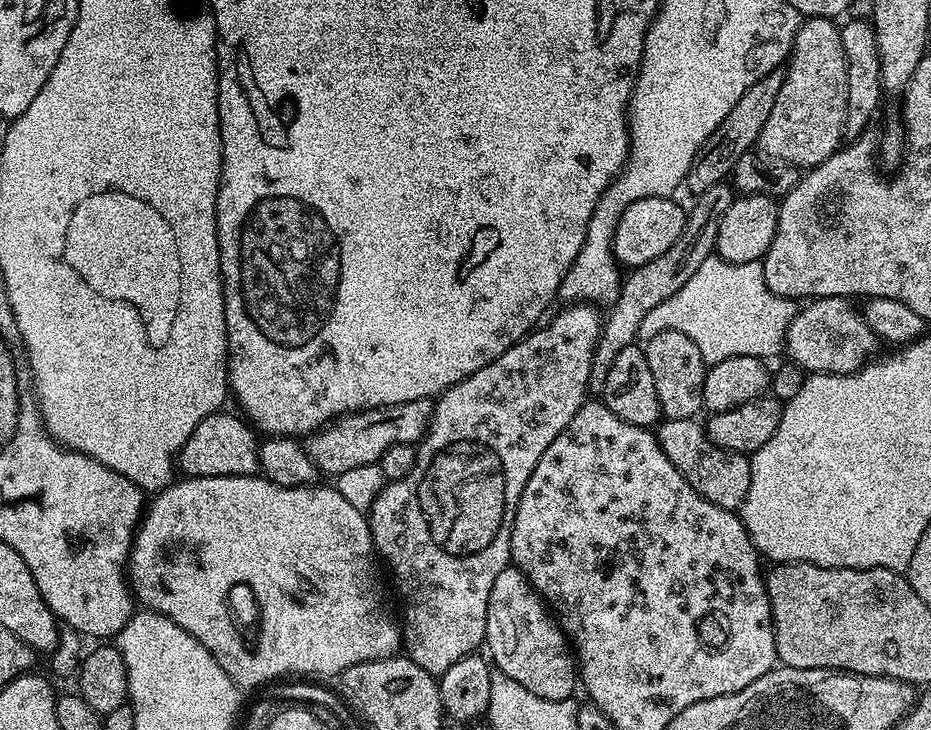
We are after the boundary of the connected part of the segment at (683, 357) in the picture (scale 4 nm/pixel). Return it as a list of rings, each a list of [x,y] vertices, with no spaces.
[[[662,330],[662,334],[654,334],[643,341],[646,362],[650,366],[650,375],[654,377],[654,390],[658,390],[660,414],[664,420],[690,420],[699,417],[704,408],[702,386],[706,382],[708,368],[702,358],[702,350],[686,338],[686,334],[678,334],[678,330]]]

